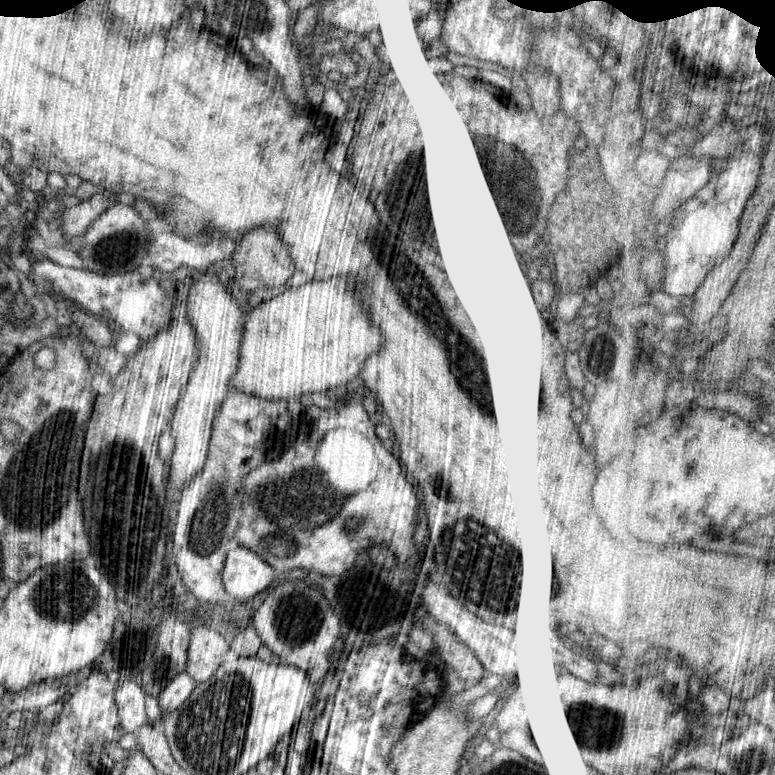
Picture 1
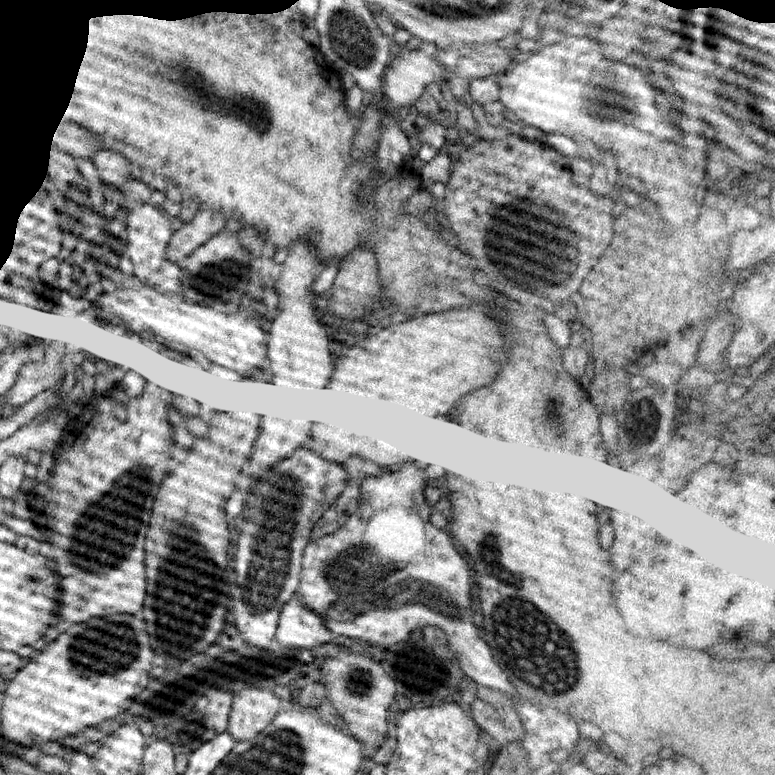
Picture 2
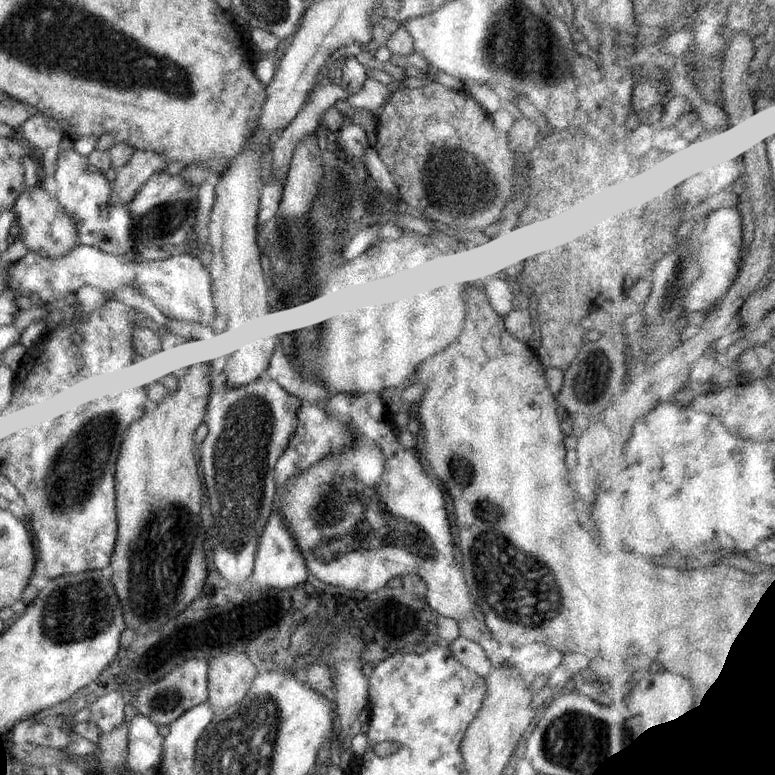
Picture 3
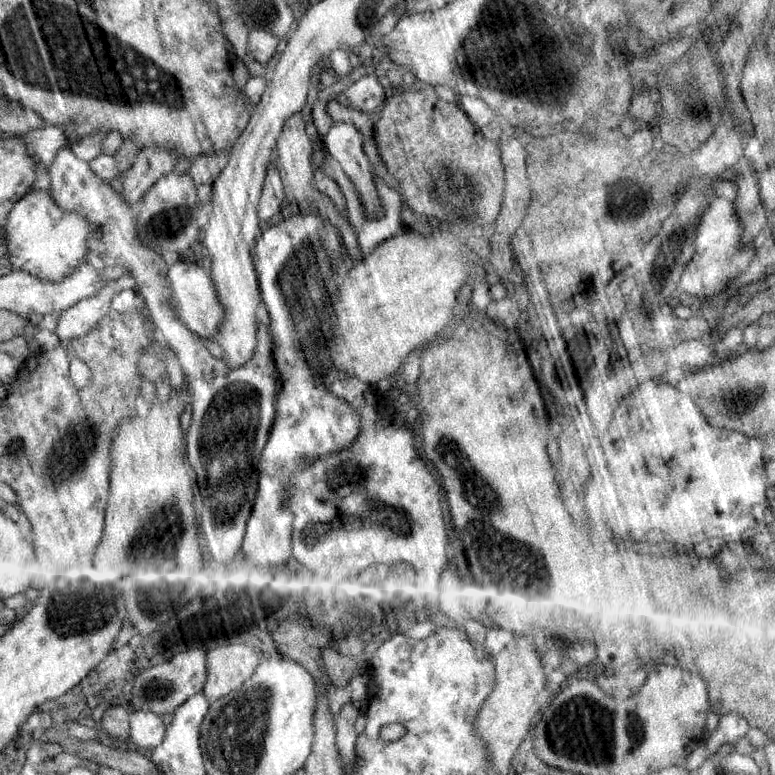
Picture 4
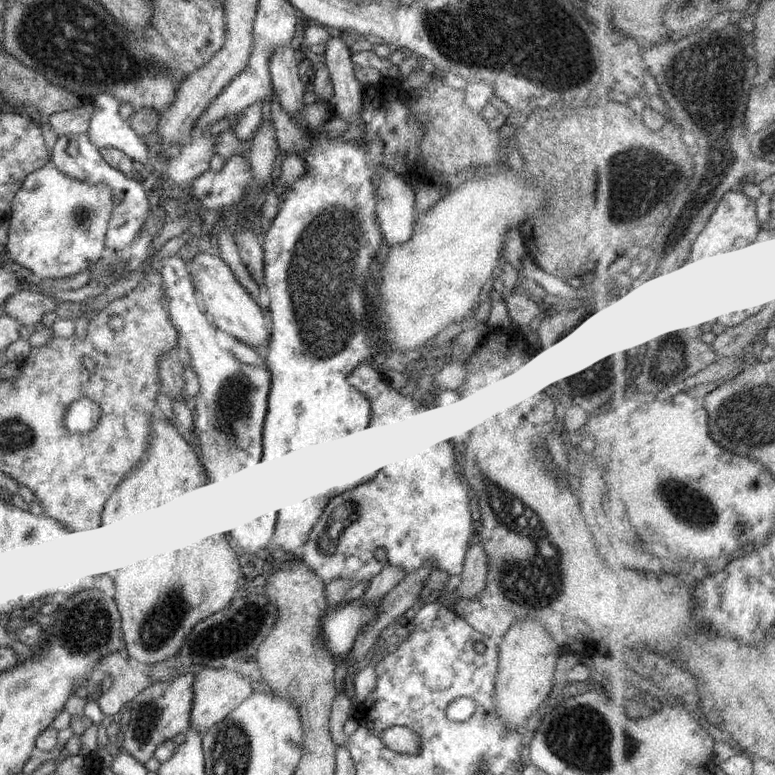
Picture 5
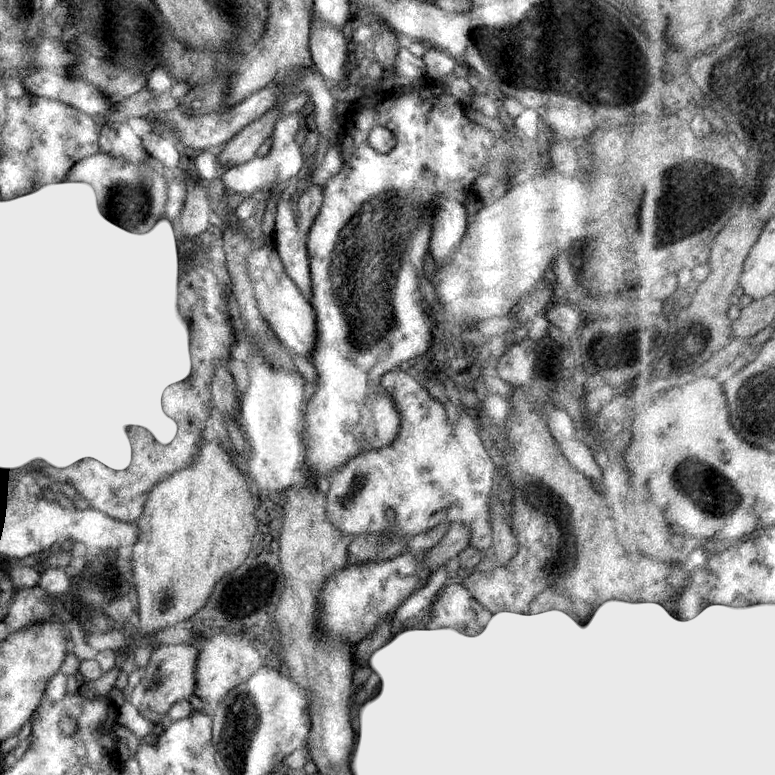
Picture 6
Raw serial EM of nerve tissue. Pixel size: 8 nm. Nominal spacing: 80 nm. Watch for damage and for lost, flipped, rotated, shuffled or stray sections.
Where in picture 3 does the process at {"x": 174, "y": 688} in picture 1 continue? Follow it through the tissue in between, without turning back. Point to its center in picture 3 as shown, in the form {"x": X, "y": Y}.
{"x": 178, "y": 760}

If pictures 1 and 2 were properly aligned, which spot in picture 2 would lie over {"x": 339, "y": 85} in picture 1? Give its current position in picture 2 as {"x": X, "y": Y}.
{"x": 430, "y": 129}

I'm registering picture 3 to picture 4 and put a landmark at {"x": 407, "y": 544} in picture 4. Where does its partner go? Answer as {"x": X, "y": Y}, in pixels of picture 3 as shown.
{"x": 423, "y": 560}

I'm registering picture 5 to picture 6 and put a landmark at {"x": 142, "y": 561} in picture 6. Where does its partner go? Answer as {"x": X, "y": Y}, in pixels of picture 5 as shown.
{"x": 127, "y": 606}

